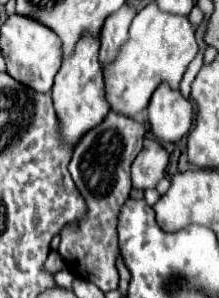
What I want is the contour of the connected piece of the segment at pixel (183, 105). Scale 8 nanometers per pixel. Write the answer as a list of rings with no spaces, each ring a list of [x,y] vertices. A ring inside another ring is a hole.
[[[162,82],[148,106],[148,120],[156,138],[164,142],[178,142],[184,138],[194,122],[194,104],[184,98],[180,90],[172,90]]]

